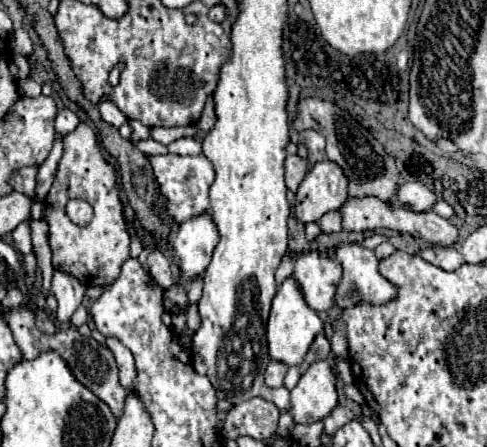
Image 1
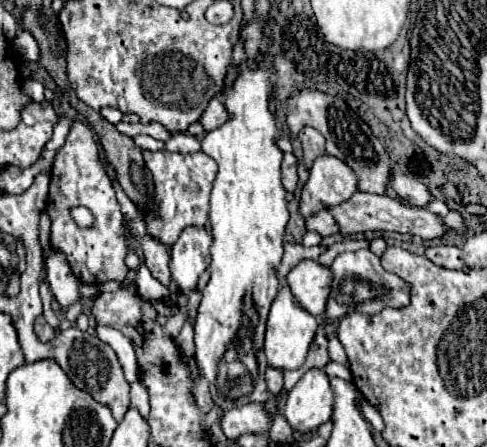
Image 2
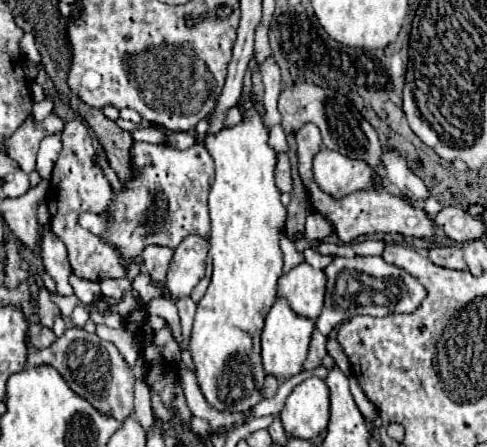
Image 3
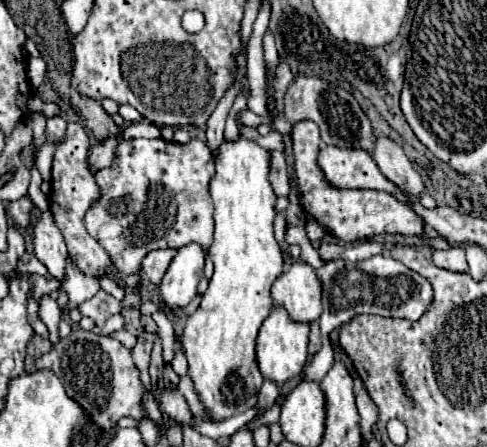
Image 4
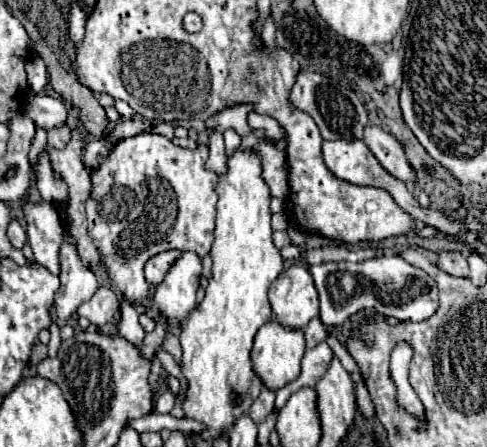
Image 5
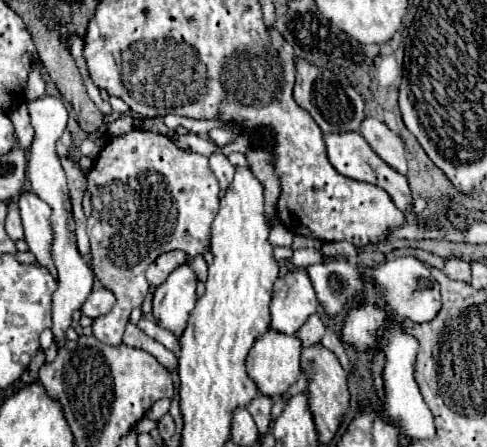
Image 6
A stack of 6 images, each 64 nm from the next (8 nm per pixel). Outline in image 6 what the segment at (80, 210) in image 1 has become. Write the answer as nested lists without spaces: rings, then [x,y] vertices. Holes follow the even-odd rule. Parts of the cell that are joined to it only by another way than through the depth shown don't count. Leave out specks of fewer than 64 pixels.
[[[132,130],[124,136],[112,138],[92,170],[88,172],[88,190],[84,194],[84,214],[88,218],[88,236],[92,244],[92,270],[104,288],[114,292],[116,306],[110,314],[94,320],[92,330],[100,342],[120,344],[124,324],[130,312],[140,306],[148,294],[148,280],[144,276],[148,264],[152,264],[160,254],[170,250],[184,250],[188,256],[198,256],[208,252],[210,228],[218,212],[220,186],[214,172],[208,168],[208,158],[190,150],[178,148],[168,136]]]

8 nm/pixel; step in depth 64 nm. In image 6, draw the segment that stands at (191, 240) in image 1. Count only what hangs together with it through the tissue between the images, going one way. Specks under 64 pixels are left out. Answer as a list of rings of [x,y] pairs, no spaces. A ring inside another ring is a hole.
[[[186,260],[154,292],[152,314],[160,322],[162,328],[174,332],[176,336],[180,336],[184,332],[188,314],[192,312],[192,308],[198,300],[196,282],[198,282],[198,278],[194,274],[194,268],[192,268],[190,260]]]

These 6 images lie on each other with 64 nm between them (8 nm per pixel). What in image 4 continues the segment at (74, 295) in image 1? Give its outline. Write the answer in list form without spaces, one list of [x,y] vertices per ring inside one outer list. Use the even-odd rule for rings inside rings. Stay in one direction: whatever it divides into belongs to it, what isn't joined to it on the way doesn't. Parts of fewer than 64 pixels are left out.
[[[48,212],[40,214],[32,226],[32,234],[34,234],[34,254],[36,258],[48,268],[48,272],[56,278],[56,280],[64,280],[66,274],[66,256],[68,256],[68,248],[66,242],[60,234],[60,230],[54,224],[54,218]]]

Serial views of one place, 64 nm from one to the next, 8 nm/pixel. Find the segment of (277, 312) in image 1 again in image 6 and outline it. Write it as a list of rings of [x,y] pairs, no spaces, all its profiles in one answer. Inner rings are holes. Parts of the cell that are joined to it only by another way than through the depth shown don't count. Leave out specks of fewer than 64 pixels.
[[[274,328],[266,330],[252,346],[246,366],[248,366],[248,376],[256,382],[258,390],[266,396],[282,396],[300,376],[300,354],[302,354],[302,342],[296,334],[282,334]]]

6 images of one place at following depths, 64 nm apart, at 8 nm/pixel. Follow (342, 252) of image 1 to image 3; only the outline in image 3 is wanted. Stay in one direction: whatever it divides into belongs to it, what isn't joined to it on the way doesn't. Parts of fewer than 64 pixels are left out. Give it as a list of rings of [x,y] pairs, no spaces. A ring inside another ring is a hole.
[[[336,256],[332,264],[324,268],[324,272],[328,276],[326,302],[320,318],[316,320],[316,328],[322,334],[328,334],[334,326],[342,324],[346,318],[356,314],[386,316],[414,312],[420,306],[420,300],[424,298],[424,288],[414,276],[400,272],[400,268],[392,268],[392,264],[384,264],[380,256],[352,256],[352,258]]]

